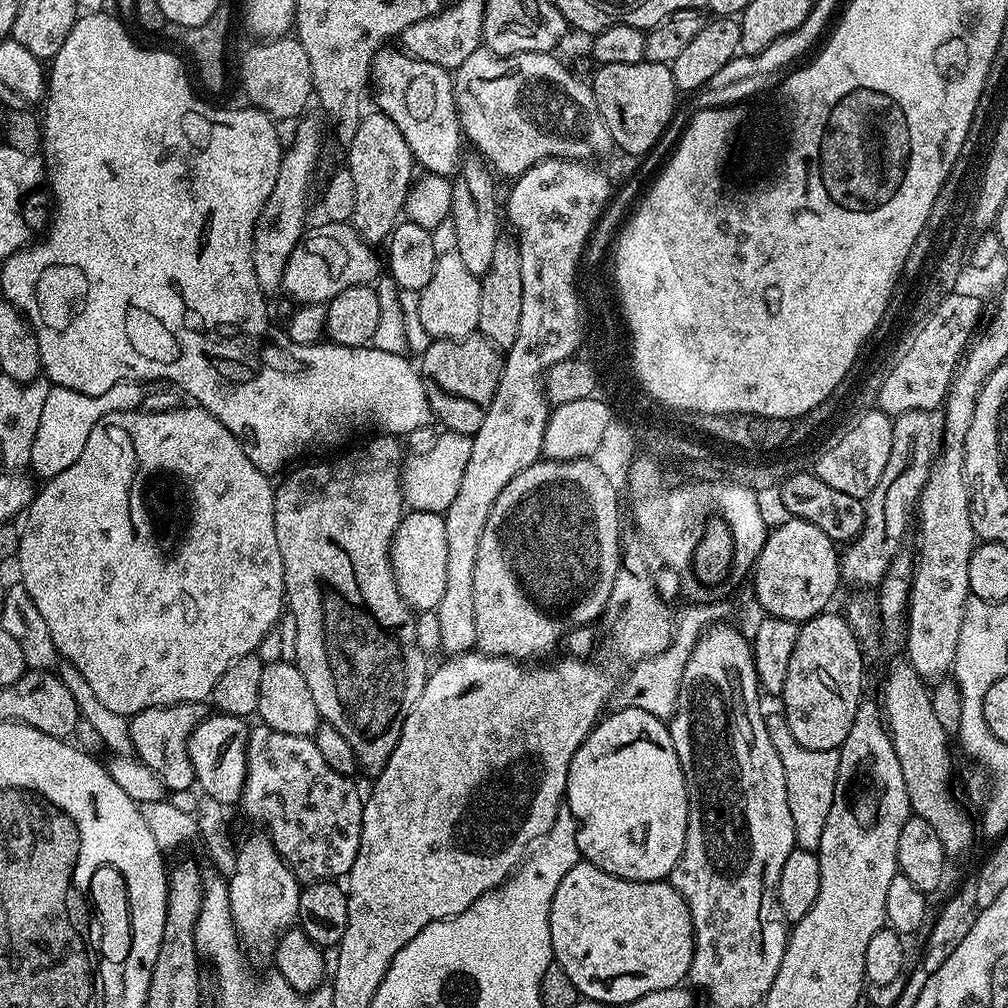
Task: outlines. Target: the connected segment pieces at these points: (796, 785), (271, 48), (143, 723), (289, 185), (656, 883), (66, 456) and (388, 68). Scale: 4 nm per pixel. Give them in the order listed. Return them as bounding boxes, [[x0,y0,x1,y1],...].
[[768,714,840,850],[240,34,314,122],[129,700,209,793],[252,119,320,294],[550,862,694,1006],[30,380,145,481],[370,46,462,178]]

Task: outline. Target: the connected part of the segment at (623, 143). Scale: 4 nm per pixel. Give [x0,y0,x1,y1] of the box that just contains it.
[590,60,678,158]

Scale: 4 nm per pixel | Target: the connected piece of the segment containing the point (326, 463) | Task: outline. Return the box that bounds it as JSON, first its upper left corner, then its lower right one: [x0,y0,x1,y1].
[274,434,430,778]

